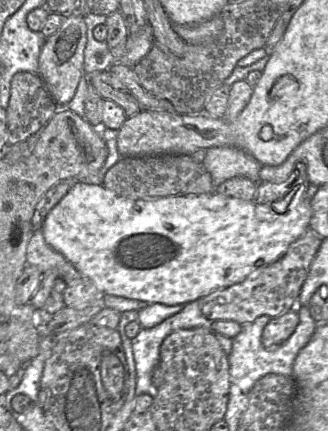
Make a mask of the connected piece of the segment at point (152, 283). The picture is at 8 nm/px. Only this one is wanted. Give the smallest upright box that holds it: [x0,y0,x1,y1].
[42,176,312,306]

